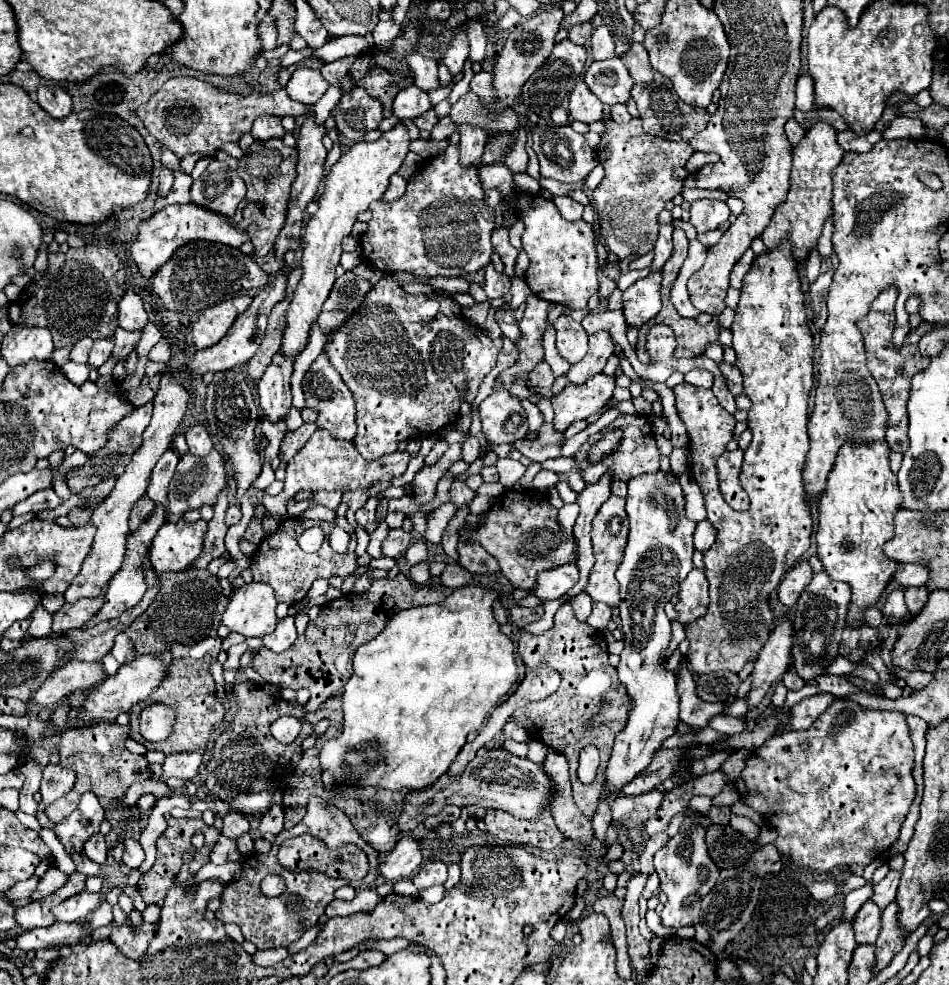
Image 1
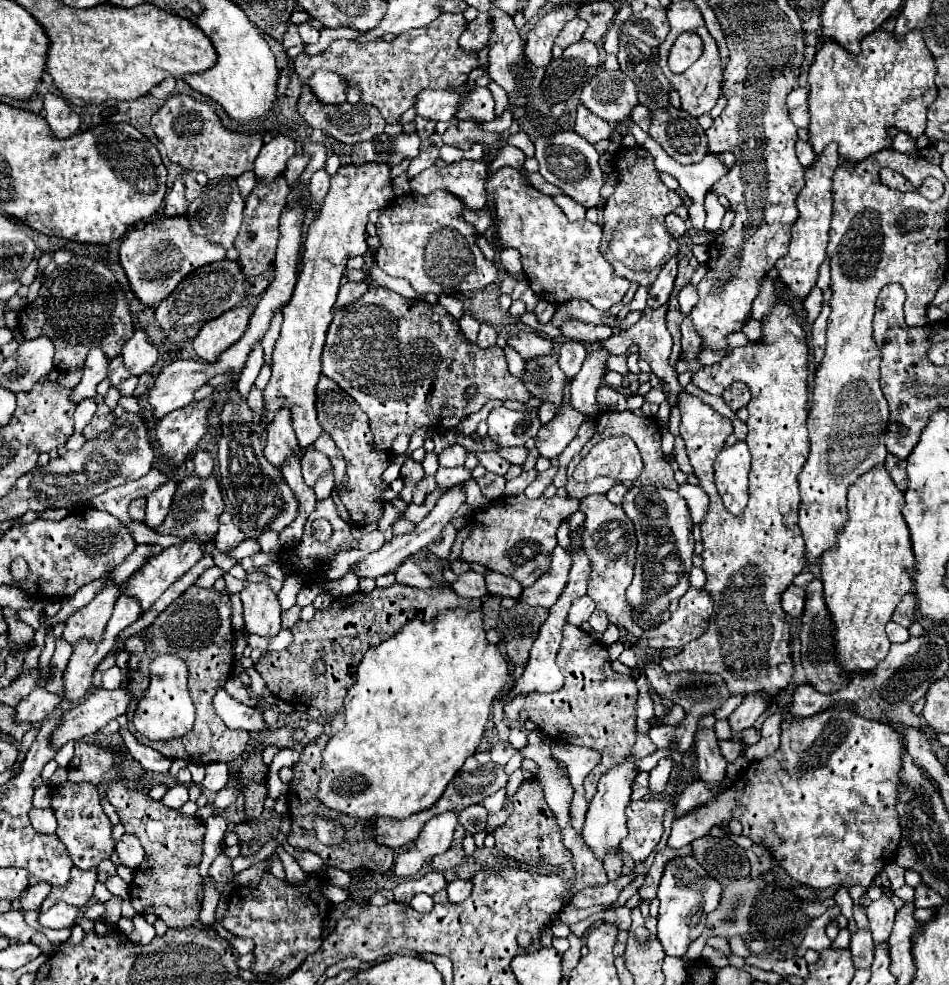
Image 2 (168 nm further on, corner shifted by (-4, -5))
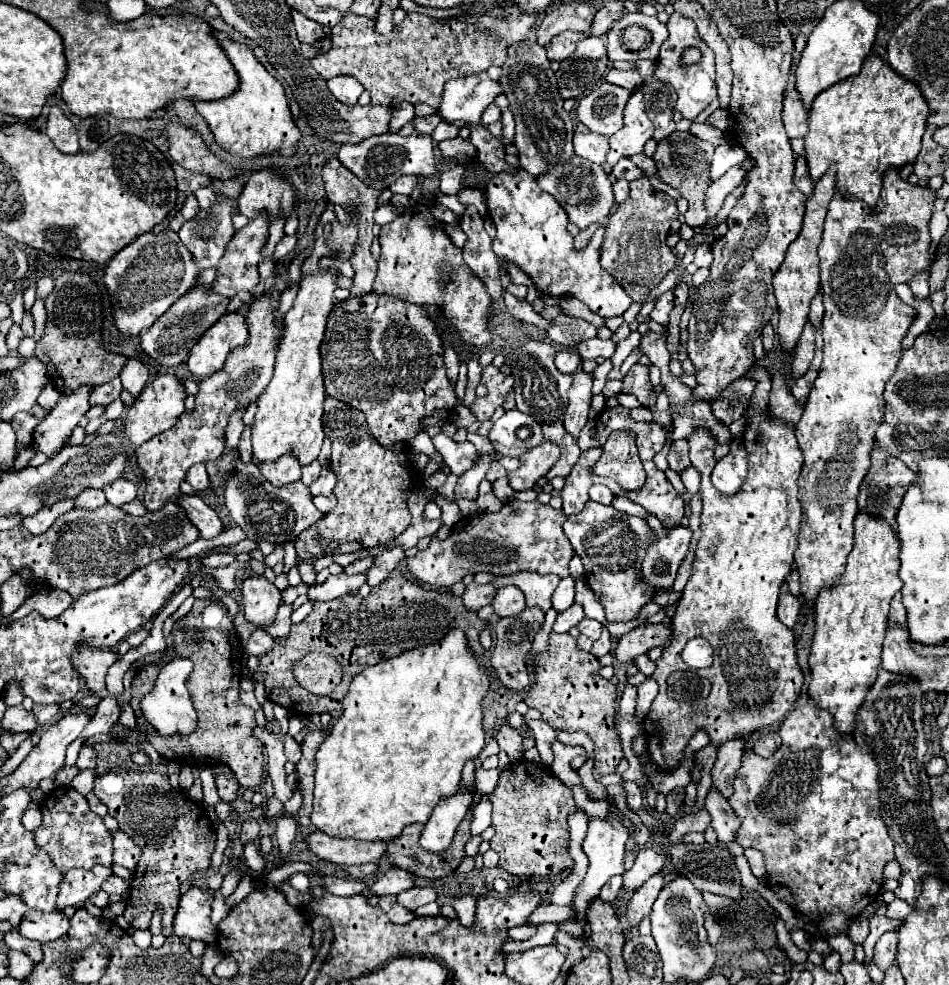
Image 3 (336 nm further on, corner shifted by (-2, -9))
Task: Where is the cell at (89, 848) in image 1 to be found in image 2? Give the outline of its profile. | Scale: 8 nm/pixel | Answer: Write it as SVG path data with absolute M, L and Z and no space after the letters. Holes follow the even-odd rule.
M102 861L100 865L98 865L98 881L100 883L104 883L108 877L112 877L112 875L116 875L116 865L112 863L112 861Z

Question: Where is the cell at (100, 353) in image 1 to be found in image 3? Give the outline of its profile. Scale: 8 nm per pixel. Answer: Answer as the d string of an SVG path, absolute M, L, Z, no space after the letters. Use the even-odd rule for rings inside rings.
M80 385L74 393L60 397L52 413L48 413L46 419L34 429L34 445L38 451L50 457L62 447L62 441L72 435L80 417L84 417L90 409L90 393L92 385Z

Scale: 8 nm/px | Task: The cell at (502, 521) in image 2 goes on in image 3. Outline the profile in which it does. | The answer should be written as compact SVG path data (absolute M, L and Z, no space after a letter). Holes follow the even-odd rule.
M514 499L496 513L480 511L472 517L460 519L448 539L432 539L426 551L418 551L410 557L408 569L416 579L432 587L450 587L462 581L464 575L478 571L492 575L516 575L520 571L528 571L538 575L556 573L560 577L568 577L568 561L574 553L562 531L566 519L568 517L562 509L552 509L540 501L522 503Z

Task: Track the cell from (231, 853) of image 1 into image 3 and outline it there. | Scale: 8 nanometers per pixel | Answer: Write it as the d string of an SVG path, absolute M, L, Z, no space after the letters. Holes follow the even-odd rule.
M192 885L180 899L180 907L174 917L174 935L202 939L206 943L216 941L218 931L210 923L212 901L214 901L212 889L204 891Z

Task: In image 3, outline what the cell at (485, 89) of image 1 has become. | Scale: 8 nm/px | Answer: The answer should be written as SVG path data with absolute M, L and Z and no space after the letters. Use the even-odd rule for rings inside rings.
M572 155L572 159L568 163L556 165L548 173L542 173L540 177L536 177L536 181L542 191L548 191L564 207L564 211L568 213L568 219L572 223L576 223L580 229L586 229L594 221L596 223L604 221L614 207L612 183L610 183L608 175L604 173L604 169L578 155Z

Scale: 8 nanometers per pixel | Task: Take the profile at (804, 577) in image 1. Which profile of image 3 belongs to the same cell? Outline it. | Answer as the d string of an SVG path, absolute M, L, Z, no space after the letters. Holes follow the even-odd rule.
M780 593L780 599L778 599L778 619L786 627L792 629L792 625L796 623L800 611L802 611L802 605L800 605L800 601L792 593Z

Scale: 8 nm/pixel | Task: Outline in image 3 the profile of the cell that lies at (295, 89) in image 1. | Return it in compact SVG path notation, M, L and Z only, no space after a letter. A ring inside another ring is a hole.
M332 77L326 81L330 93L344 105L354 105L360 97L360 93L364 91L364 87L352 79L352 77Z

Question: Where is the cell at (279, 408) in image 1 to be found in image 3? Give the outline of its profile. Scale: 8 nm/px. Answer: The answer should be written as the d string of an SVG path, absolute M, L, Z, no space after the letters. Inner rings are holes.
M286 453L278 457L276 461L266 461L260 463L262 475L272 483L272 485L288 485L292 481L300 479L300 463L292 453Z

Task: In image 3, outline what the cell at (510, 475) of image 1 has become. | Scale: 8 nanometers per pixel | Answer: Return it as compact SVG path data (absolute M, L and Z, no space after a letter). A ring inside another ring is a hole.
M438 433L436 437L432 437L434 447L440 451L440 455L444 457L444 463L452 467L452 471L456 471L456 475L462 475L464 471L472 469L478 461L478 451L470 441L464 443L456 443L454 439Z

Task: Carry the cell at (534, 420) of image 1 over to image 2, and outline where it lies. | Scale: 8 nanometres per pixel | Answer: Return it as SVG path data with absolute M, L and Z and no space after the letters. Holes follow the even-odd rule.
M372 285L358 301L346 305L346 309L334 311L322 353L322 373L354 397L354 401L370 417L376 449L384 451L390 451L394 437L400 433L410 435L420 427L434 431L454 429L464 417L480 411L490 399L516 399L520 403L530 399L526 385L518 377L510 375L500 347L480 349L478 345L468 343L458 321L440 303L430 305L426 301L412 301L376 285ZM468 387L476 387L474 397L466 395Z

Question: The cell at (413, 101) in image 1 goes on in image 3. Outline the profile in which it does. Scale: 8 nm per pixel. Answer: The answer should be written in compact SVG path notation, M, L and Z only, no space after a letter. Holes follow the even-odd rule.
M486 73L448 81L444 85L442 101L436 113L450 123L464 121L466 125L476 125L484 109L494 101L498 93L502 93L500 83L492 81Z

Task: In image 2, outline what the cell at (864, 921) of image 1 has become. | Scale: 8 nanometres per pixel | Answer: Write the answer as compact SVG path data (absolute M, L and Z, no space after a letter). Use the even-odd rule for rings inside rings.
M856 931L852 935L850 951L852 951L852 961L854 961L856 969L866 969L872 965L872 959L874 959L872 945L874 945L874 941L872 941L870 931Z

